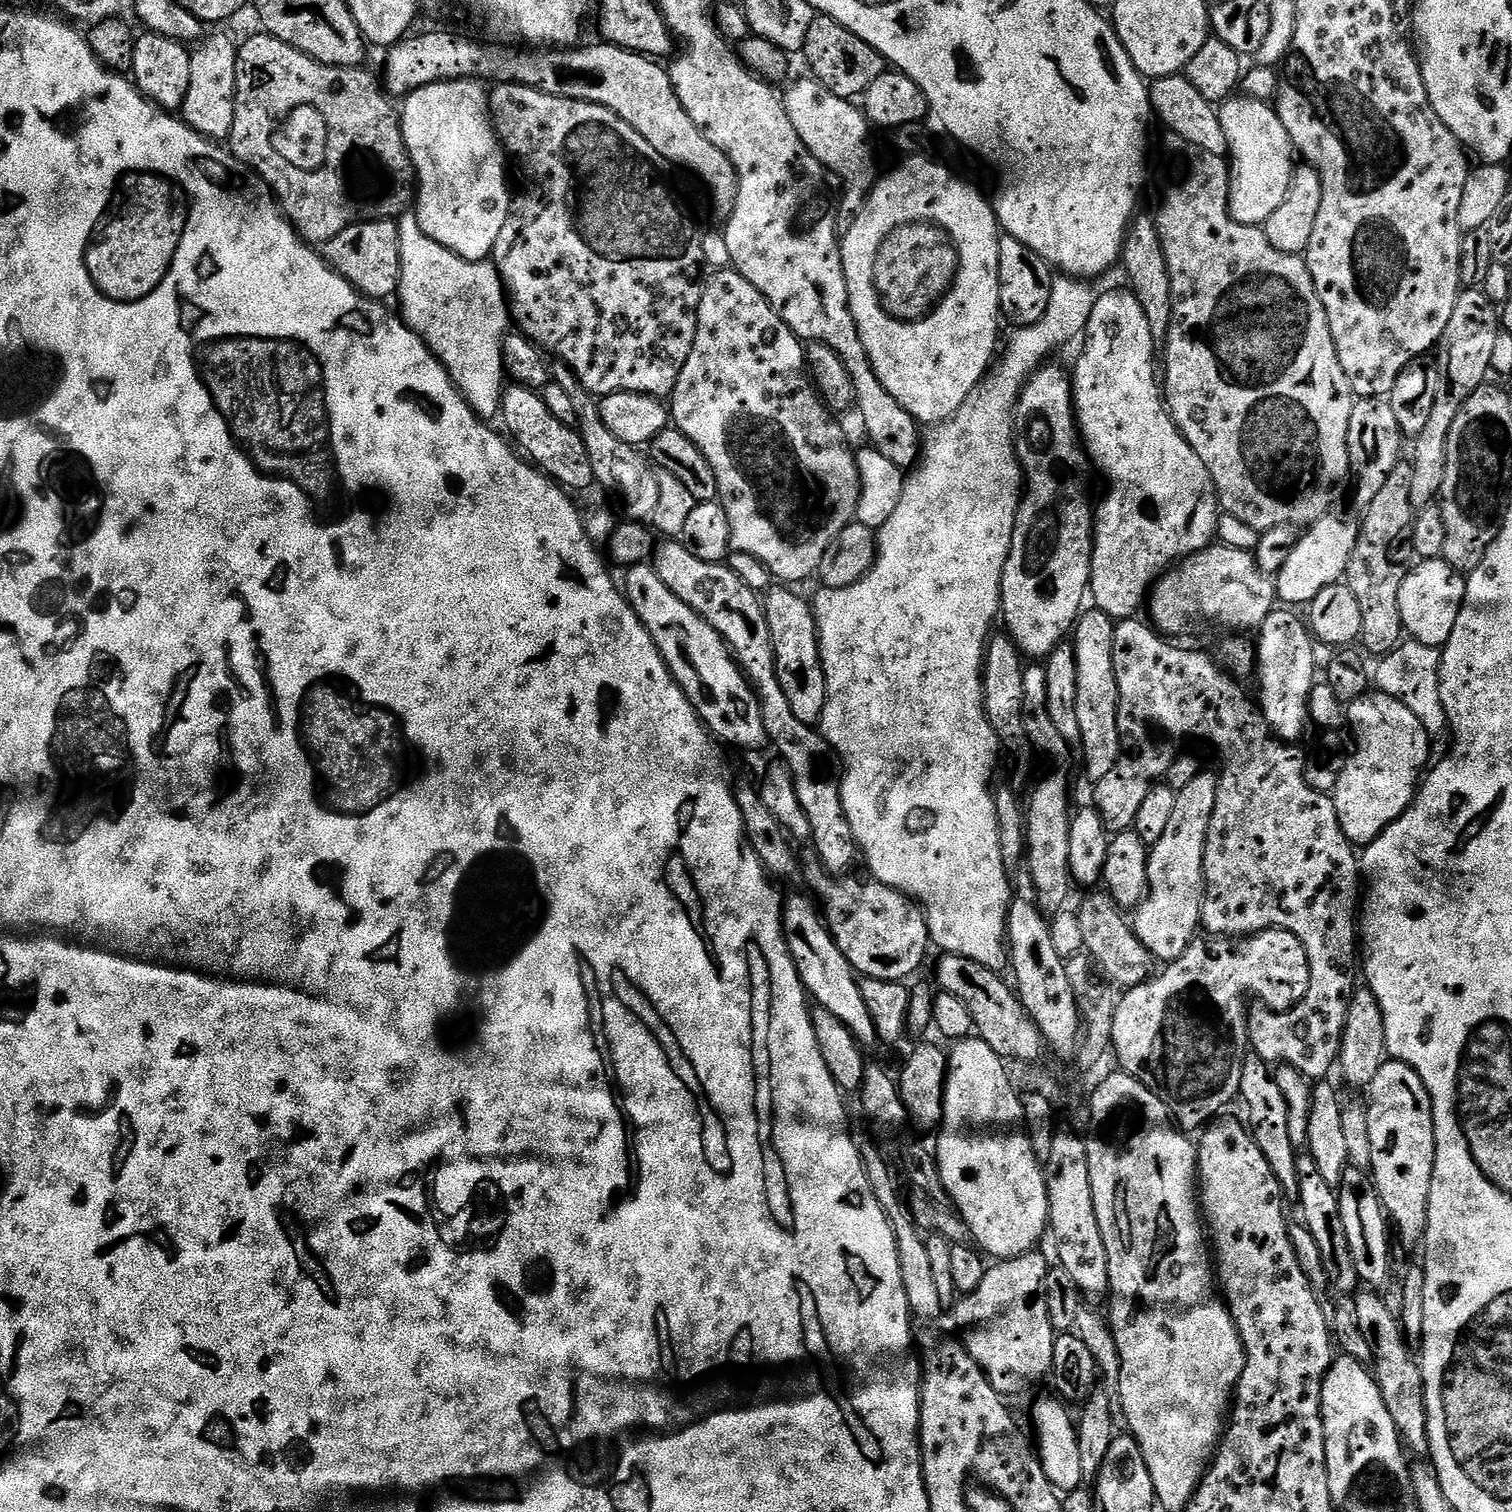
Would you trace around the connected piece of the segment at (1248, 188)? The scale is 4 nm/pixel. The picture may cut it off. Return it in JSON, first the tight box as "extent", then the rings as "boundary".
{"extent":[1218,94,1294,226],"boundary":[[[1236,94],[1223,101],[1218,111],[1230,157],[1228,212],[1238,222],[1262,226],[1282,206],[1282,198],[1290,190],[1294,171],[1292,139],[1271,103]]]}

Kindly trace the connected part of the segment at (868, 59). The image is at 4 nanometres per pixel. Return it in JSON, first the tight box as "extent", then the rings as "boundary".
{"extent":[803,14,886,100],"boundary":[[[817,14],[814,22],[810,22],[810,31],[806,34],[803,59],[808,59],[808,68],[811,75],[826,90],[838,94],[843,100],[863,97],[864,91],[875,82],[878,74],[886,70],[884,55],[874,46],[862,42],[858,34],[846,30],[834,18]]]}

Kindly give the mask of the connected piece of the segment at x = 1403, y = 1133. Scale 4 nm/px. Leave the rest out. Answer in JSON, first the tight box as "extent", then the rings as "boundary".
{"extent":[1366,1058,1436,1245],"boundary":[[[1391,1058],[1384,1061],[1382,1070],[1374,1074],[1374,1082],[1366,1089],[1366,1103],[1370,1118],[1370,1150],[1372,1166],[1370,1175],[1376,1183],[1376,1193],[1382,1202],[1385,1213],[1394,1225],[1394,1232],[1400,1235],[1404,1244],[1419,1245],[1428,1225],[1428,1203],[1430,1202],[1430,1182],[1434,1178],[1434,1158],[1436,1139],[1434,1138],[1434,1114],[1432,1099],[1416,1071],[1409,1064]]]}

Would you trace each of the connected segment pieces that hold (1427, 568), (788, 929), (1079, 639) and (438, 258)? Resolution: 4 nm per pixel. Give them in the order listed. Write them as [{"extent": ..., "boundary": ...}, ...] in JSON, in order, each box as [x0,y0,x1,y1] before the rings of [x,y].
[{"extent":[1398,558,1468,649],"boundary":[[[1442,558],[1421,559],[1418,566],[1409,567],[1406,578],[1402,582],[1402,590],[1398,590],[1398,610],[1402,614],[1405,633],[1411,639],[1422,642],[1431,648],[1443,649],[1445,642],[1454,631],[1454,622],[1458,622],[1458,614],[1462,610],[1462,602],[1466,594],[1468,581],[1465,573],[1459,572],[1454,566],[1450,566]]]},{"extent":[783,896,880,1050],"boundary":[[[792,896],[789,900],[787,897],[783,901],[784,937],[796,963],[800,981],[804,984],[804,991],[819,1007],[835,1014],[861,1046],[871,1050],[880,1044],[880,1038],[874,1018],[870,1016],[870,1010],[862,998],[858,973],[850,966],[846,954],[838,950],[821,909],[814,903],[813,897],[808,896]]]},{"extent":[1071,606,1120,782],"boundary":[[[1095,606],[1089,607],[1087,610],[1081,611],[1075,625],[1074,637],[1071,641],[1074,654],[1078,658],[1078,702],[1076,703],[1076,713],[1078,714],[1078,730],[1080,731],[1079,747],[1084,748],[1084,768],[1088,771],[1089,781],[1095,782],[1106,778],[1106,774],[1110,774],[1110,770],[1114,770],[1114,766],[1120,757],[1120,735],[1118,734],[1118,682],[1114,678],[1114,630],[1116,625],[1111,616],[1108,616],[1103,610]]]},{"extent":[398,214,510,422],"boundary":[[[405,214],[399,217],[398,223],[398,301],[402,319],[424,339],[424,345],[442,362],[457,390],[464,395],[465,402],[476,415],[485,422],[495,421],[495,416],[497,419],[501,415],[506,389],[504,338],[510,332],[510,309],[500,271],[495,263],[467,260],[434,242],[434,238],[424,233],[415,215]]]}]

